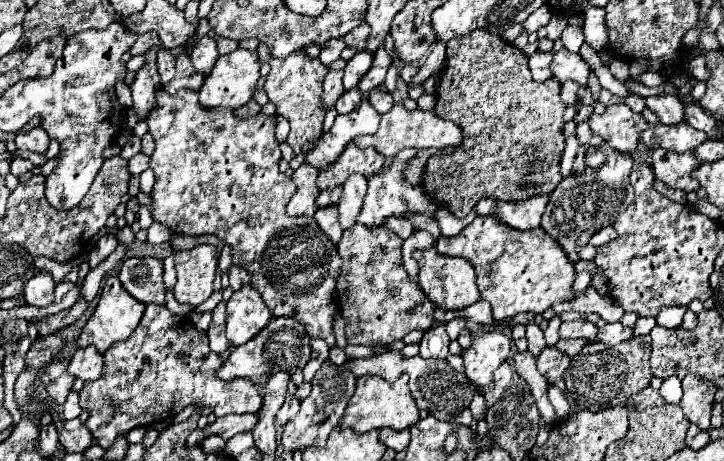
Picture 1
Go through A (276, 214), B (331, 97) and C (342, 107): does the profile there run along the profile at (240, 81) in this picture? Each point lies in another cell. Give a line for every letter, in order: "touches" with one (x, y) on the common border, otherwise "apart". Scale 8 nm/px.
A: touches (211, 108)
B: apart
C: apart

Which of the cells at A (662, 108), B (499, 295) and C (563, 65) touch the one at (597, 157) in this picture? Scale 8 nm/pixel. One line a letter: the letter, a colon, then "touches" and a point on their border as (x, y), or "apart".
A: apart
B: touches (557, 242)
C: apart

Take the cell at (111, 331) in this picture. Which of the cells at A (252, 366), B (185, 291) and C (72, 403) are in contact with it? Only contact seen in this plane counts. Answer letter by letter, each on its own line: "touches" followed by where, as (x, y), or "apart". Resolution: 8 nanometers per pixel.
A: apart
B: apart
C: apart

